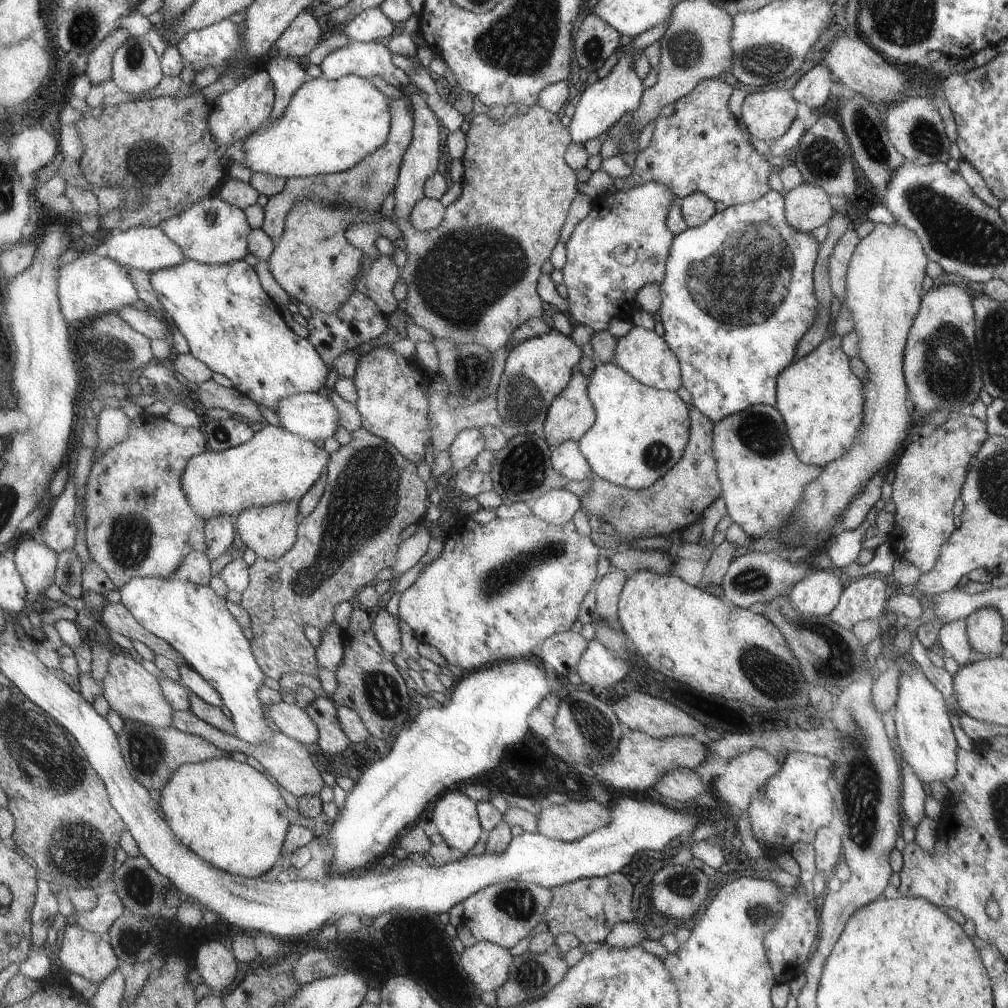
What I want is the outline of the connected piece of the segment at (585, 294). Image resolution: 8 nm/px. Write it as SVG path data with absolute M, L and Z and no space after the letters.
M647 182L633 190L615 190L609 196L593 196L589 214L575 226L575 232L567 240L567 262L563 266L565 286L569 290L569 320L577 320L595 332L605 332L611 318L629 320L635 306L635 294L649 284L661 284L667 272L667 258L671 250L673 234L665 226L665 216L675 200L665 184Z

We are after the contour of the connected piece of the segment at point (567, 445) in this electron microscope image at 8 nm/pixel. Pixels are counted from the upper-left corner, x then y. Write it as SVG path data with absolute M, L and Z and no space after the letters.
M569 440L553 448L553 464L555 470L567 476L571 482L581 482L591 476L591 464L587 462L581 442L577 440Z

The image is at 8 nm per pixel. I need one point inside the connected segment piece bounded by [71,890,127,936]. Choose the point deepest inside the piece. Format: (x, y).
(111, 906)

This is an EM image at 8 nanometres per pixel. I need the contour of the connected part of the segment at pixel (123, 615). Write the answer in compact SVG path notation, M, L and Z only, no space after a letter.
M119 602L119 604L107 604L101 612L101 622L109 626L109 630L125 636L131 642L141 642L145 646L149 646L157 656L165 656L173 662L177 662L177 666L185 666L187 662L181 658L179 652L173 650L171 644L167 644L163 638L157 638L155 634L151 634L149 630L145 630L133 616L131 612Z

